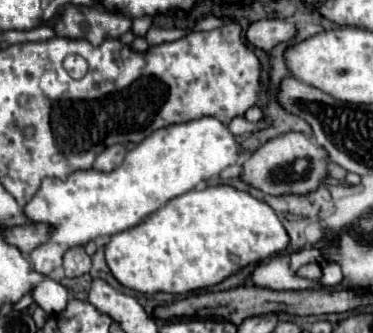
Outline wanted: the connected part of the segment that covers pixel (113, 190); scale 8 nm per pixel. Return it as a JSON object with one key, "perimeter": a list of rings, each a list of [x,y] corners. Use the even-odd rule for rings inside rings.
{"perimeter":[[[202,116],[198,120],[172,124],[166,128],[160,128],[158,132],[150,134],[146,140],[142,140],[134,150],[130,150],[122,162],[112,172],[98,172],[96,168],[78,170],[72,172],[66,180],[58,178],[46,178],[36,192],[34,200],[24,206],[26,218],[32,224],[48,224],[50,226],[50,238],[34,248],[28,258],[34,264],[34,268],[42,274],[50,274],[56,266],[62,264],[62,254],[68,248],[74,246],[86,246],[88,242],[100,238],[100,236],[112,236],[116,232],[124,232],[128,228],[134,228],[136,224],[144,222],[152,212],[162,208],[168,200],[190,192],[200,180],[208,180],[212,176],[218,176],[224,168],[232,166],[238,160],[240,146],[230,134],[230,130],[216,118]]]}

